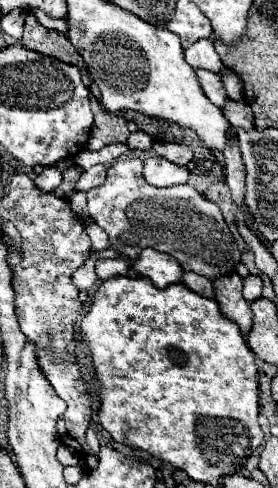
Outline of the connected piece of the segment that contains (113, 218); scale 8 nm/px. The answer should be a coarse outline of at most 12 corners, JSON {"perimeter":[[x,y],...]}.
{"perimeter":[[118,158],[88,214],[124,258],[170,254],[210,280],[240,250],[192,186],[152,188]]}

